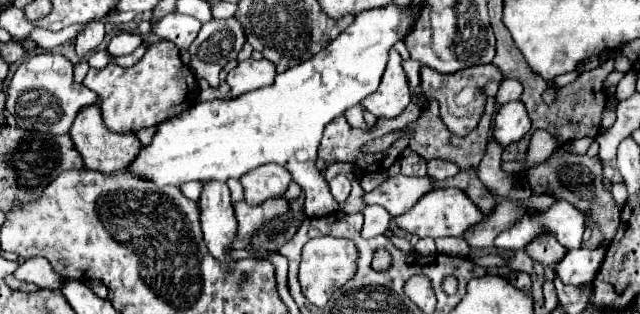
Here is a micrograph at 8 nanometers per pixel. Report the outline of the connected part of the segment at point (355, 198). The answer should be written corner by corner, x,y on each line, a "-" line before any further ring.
353,178
351,182
353,182
353,190
351,190
349,198
343,202
343,210
345,210
345,212
361,212
361,210
365,208
365,202
361,200
363,188
357,184
357,178

